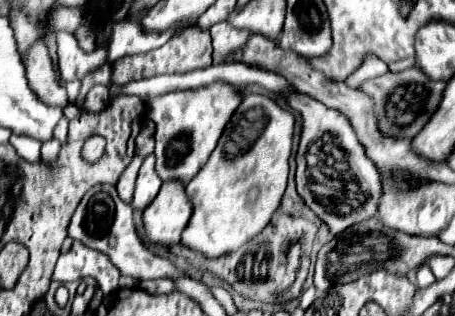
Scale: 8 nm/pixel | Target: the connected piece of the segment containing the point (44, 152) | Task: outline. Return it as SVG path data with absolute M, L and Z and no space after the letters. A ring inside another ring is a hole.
M53 138L51 141L47 141L42 144L41 148L41 158L45 163L51 163L59 155L62 145L59 141Z

